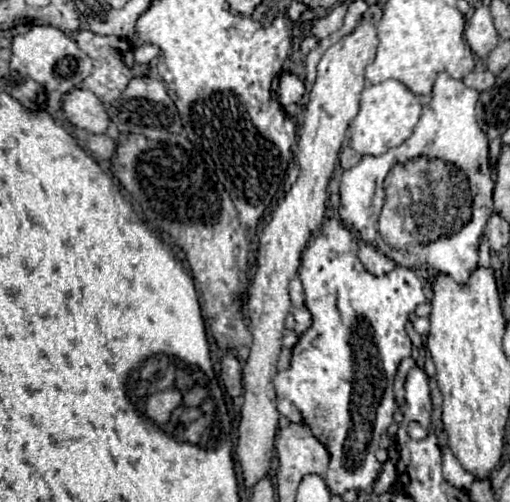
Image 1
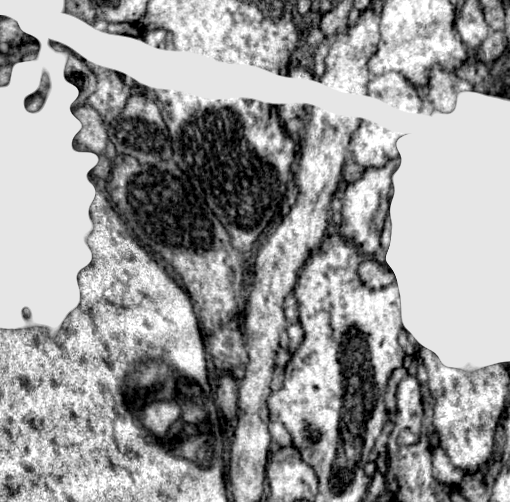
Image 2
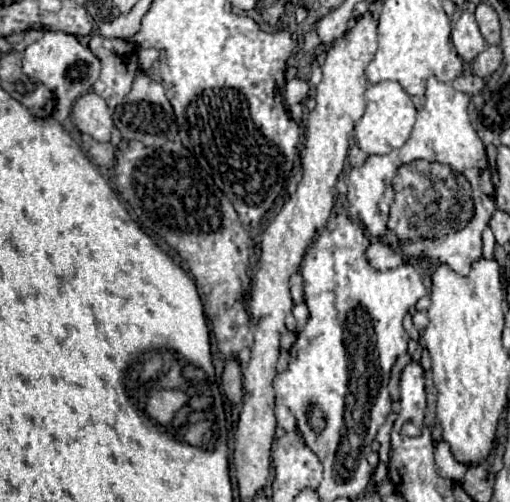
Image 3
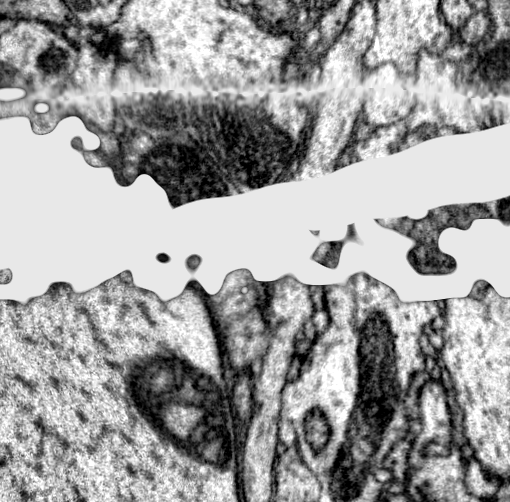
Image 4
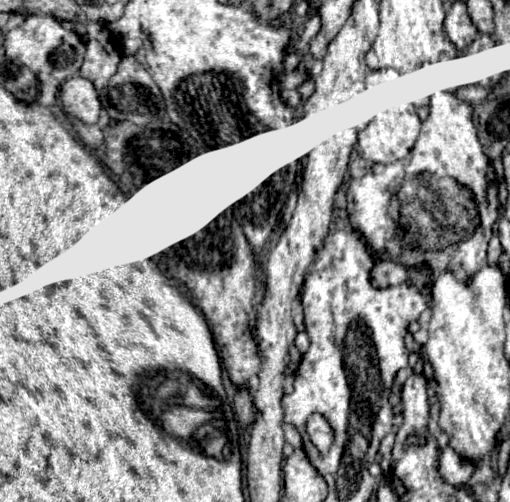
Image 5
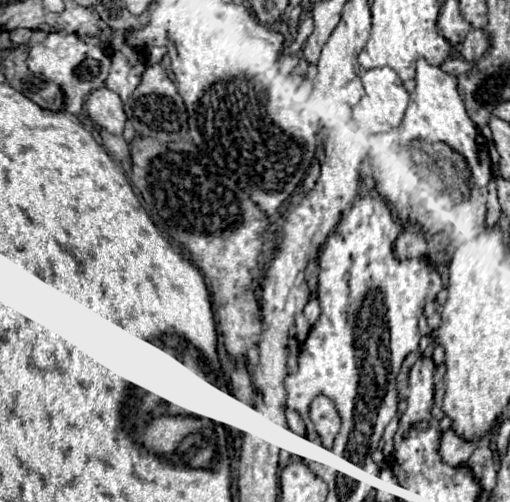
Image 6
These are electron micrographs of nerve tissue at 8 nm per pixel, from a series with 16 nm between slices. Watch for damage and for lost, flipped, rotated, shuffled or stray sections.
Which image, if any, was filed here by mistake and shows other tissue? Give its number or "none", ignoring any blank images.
none

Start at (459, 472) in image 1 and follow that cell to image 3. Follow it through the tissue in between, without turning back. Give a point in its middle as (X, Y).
(449, 468)

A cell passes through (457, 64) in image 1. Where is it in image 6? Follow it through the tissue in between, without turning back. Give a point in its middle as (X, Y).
(405, 22)

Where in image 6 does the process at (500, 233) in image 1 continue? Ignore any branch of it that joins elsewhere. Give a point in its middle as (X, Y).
(509, 191)

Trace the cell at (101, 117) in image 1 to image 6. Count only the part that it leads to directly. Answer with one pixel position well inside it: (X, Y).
(105, 108)

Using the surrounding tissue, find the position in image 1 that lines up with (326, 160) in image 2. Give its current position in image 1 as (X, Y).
(323, 144)

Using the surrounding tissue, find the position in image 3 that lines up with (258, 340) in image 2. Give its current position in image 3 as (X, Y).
(264, 321)

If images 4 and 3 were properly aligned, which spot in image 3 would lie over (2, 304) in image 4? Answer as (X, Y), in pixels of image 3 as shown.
(10, 300)

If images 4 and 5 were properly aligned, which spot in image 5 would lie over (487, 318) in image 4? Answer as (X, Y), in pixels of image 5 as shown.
(475, 307)

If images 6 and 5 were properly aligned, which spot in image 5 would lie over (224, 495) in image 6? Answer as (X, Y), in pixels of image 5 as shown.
(235, 485)

